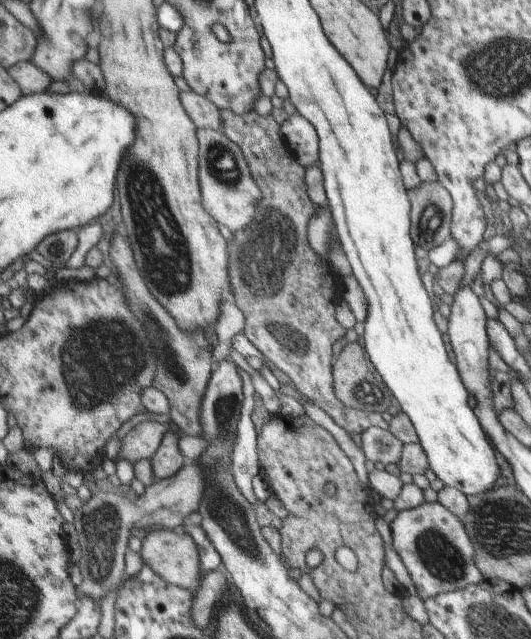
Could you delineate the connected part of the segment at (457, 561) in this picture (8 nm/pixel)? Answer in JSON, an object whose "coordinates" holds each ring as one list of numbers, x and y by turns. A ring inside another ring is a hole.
{"coordinates":[[422,502,415,508,399,511,388,524,388,529,391,545,406,567,422,601,433,595,462,589,482,579,472,560,474,546,470,544,461,520,438,502]]}

